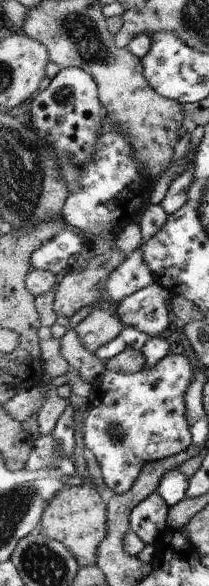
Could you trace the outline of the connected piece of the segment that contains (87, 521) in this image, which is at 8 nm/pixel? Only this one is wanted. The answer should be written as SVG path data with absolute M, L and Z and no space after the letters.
M87 484L71 486L61 490L47 505L40 522L41 533L49 538L60 541L74 555L76 567L85 567L97 563L97 551L104 541L105 529L108 529L108 511L101 501L99 493Z

